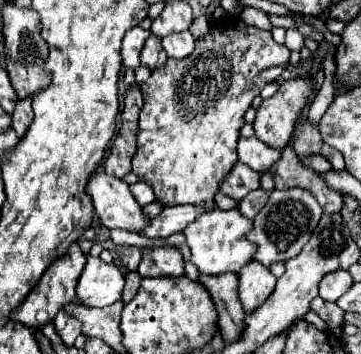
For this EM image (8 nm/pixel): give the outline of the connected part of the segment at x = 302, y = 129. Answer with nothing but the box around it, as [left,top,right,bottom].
[294,122,322,156]

